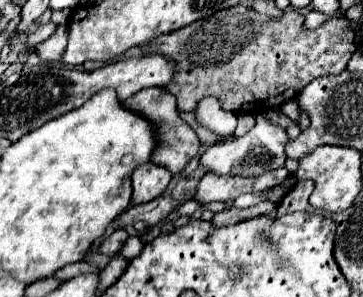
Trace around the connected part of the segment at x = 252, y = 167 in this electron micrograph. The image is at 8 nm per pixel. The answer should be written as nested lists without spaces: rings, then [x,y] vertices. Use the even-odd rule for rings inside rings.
[[[265,114],[255,116],[255,126],[241,138],[227,138],[219,144],[207,148],[201,158],[201,166],[215,174],[243,174],[243,176],[259,176],[267,170],[275,170],[285,162],[285,144],[289,142],[285,128],[273,124]]]

